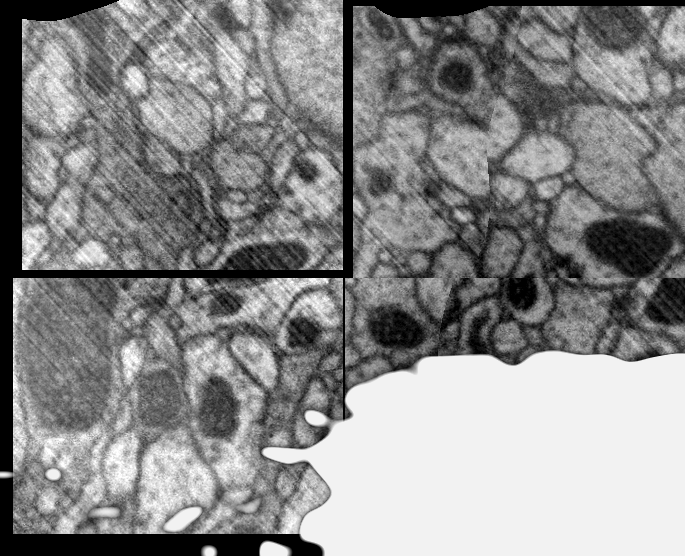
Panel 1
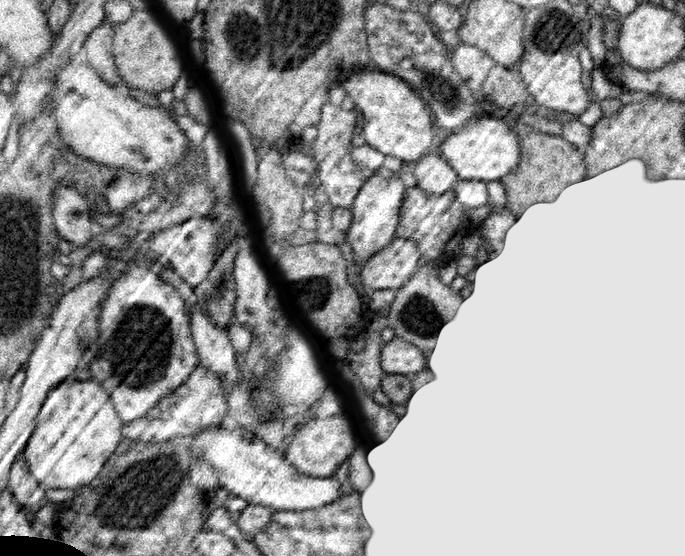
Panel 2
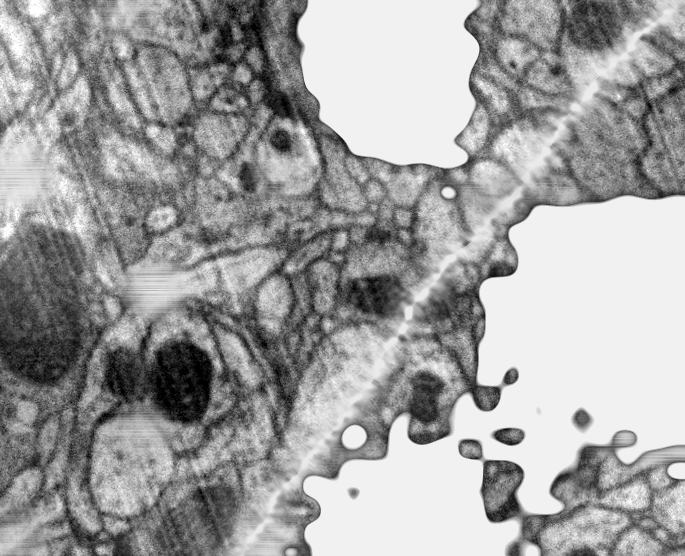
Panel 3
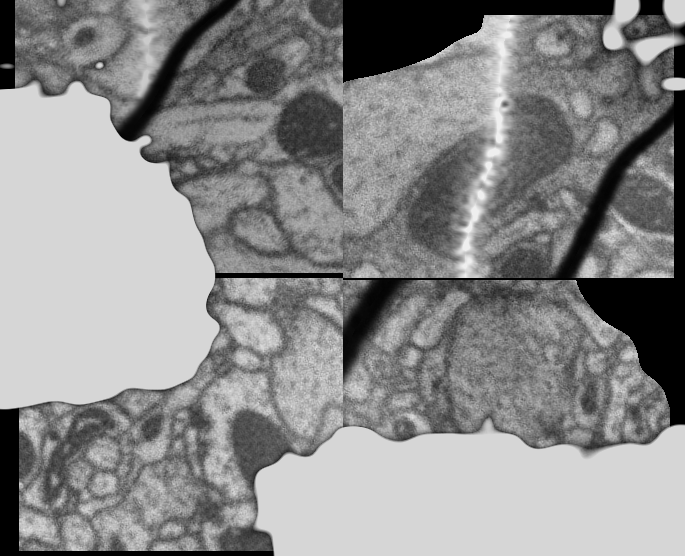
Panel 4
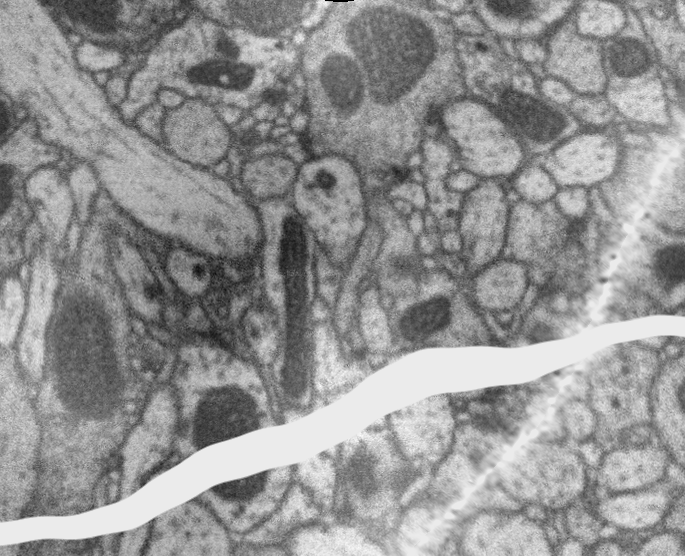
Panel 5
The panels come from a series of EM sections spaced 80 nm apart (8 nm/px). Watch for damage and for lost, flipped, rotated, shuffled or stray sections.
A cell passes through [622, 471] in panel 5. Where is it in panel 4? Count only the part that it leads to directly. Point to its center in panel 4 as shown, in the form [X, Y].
[78, 540]

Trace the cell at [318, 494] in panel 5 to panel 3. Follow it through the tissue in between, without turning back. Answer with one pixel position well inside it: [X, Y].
[241, 363]

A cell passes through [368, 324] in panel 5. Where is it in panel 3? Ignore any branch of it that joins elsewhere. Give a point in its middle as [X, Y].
[323, 275]

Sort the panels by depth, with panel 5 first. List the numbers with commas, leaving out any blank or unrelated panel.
5, 2, 3, 1, 4

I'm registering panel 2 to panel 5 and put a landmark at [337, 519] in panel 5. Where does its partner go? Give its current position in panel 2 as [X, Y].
[233, 419]

